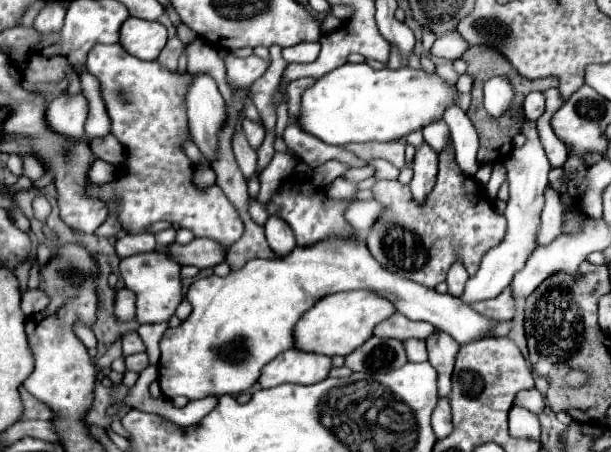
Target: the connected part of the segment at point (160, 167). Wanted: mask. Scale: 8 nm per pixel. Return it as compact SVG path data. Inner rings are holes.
M119 42L93 46L87 54L87 70L101 80L103 98L111 118L111 134L127 150L127 162L113 182L91 186L89 190L107 200L109 210L117 212L121 226L131 234L145 232L149 224L167 220L193 230L199 238L211 238L223 248L233 246L243 236L243 220L239 218L239 212L219 186L203 192L193 186L193 164L181 152L181 142L189 134L183 104L189 74L177 76L157 62L133 58ZM115 194L121 196L119 208L113 206Z

